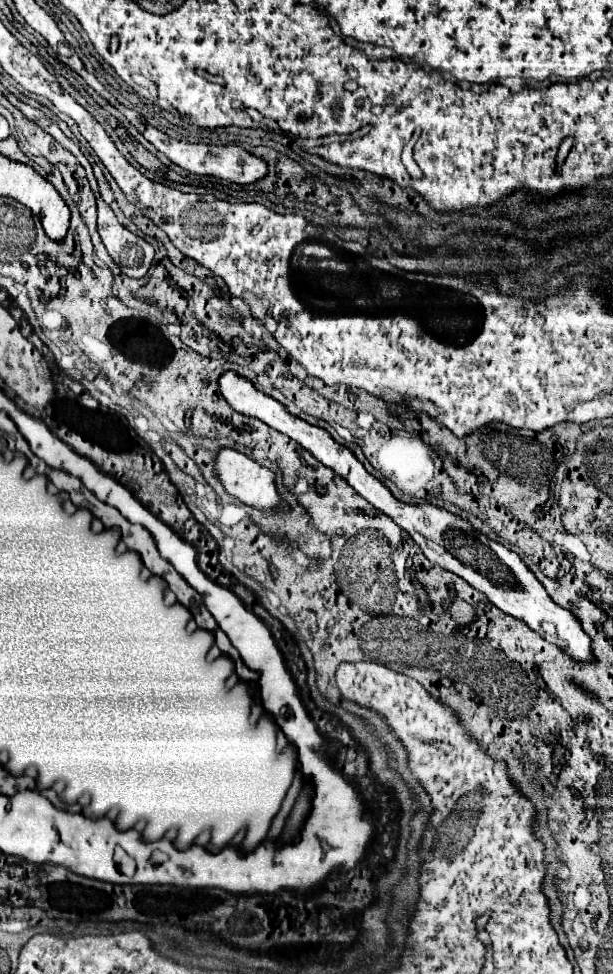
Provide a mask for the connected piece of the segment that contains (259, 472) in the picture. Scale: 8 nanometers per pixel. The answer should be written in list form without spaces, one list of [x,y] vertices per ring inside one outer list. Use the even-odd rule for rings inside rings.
[[[223,449],[217,455],[215,473],[225,485],[227,493],[245,505],[257,509],[271,509],[279,503],[273,473],[261,467],[257,461],[237,453],[233,449]]]

